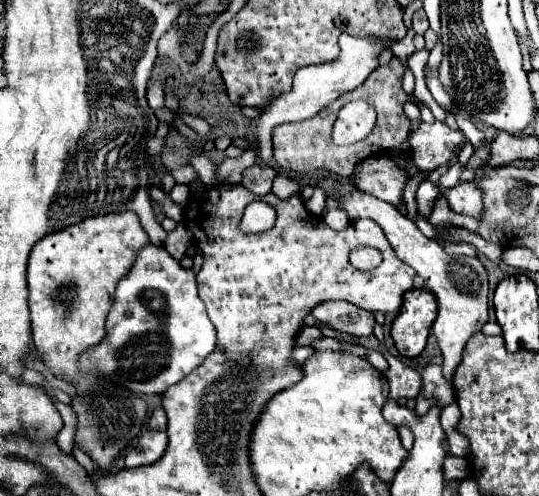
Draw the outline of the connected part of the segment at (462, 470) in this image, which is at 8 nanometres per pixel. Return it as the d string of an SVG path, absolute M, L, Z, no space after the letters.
M448 455L448 461L444 461L444 479L464 479L468 473L468 461L464 457L456 457L456 455Z

